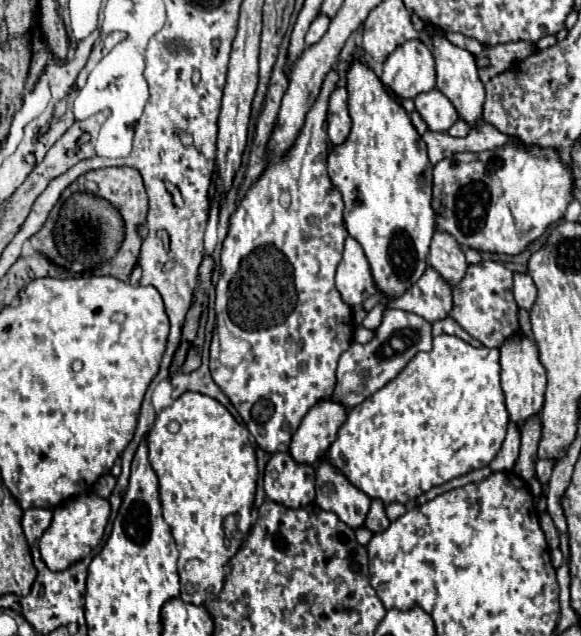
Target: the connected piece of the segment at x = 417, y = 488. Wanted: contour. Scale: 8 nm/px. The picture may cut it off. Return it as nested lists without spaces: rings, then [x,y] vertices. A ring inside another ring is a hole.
[[[440,334],[432,340],[430,352],[418,352],[394,380],[348,412],[326,458],[370,498],[380,498],[384,504],[408,504],[434,486],[488,466],[500,450],[506,426],[508,410],[500,388],[498,348],[474,348],[458,336]]]

